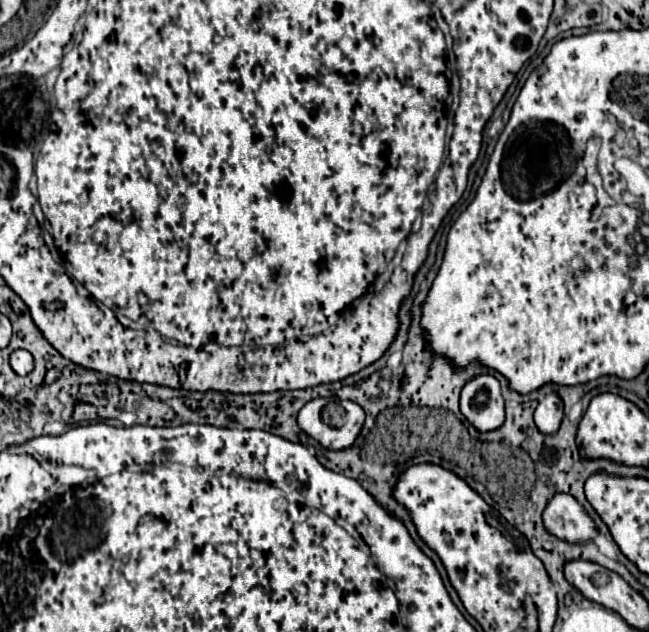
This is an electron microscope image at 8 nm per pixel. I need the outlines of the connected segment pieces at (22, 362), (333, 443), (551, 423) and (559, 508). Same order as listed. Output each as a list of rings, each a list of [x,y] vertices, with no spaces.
[[[17,349],[11,353],[11,367],[17,375],[27,375],[33,371],[33,357],[25,349]]]
[[[317,397],[305,403],[305,407],[299,411],[299,427],[313,437],[317,443],[321,443],[327,449],[345,449],[353,445],[355,437],[359,435],[365,421],[363,409],[353,401],[341,401],[339,397]]]
[[[551,391],[543,399],[539,399],[539,407],[535,409],[535,425],[541,433],[553,435],[559,429],[559,423],[563,419],[563,401],[561,397]]]
[[[555,493],[543,509],[543,527],[547,533],[573,545],[591,543],[599,531],[585,507],[571,493]]]

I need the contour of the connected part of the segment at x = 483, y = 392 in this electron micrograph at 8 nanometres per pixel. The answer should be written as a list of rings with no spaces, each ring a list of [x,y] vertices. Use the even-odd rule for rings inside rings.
[[[489,373],[467,381],[461,391],[461,413],[481,433],[497,429],[505,417],[499,381]]]

